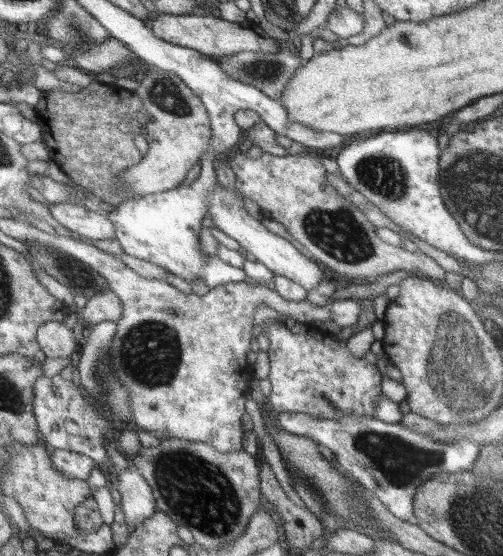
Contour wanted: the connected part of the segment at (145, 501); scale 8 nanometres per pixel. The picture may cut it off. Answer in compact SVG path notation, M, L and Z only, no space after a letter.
M132 464L128 468L122 467L116 478L114 483L121 494L125 520L138 527L158 510L152 488Z

